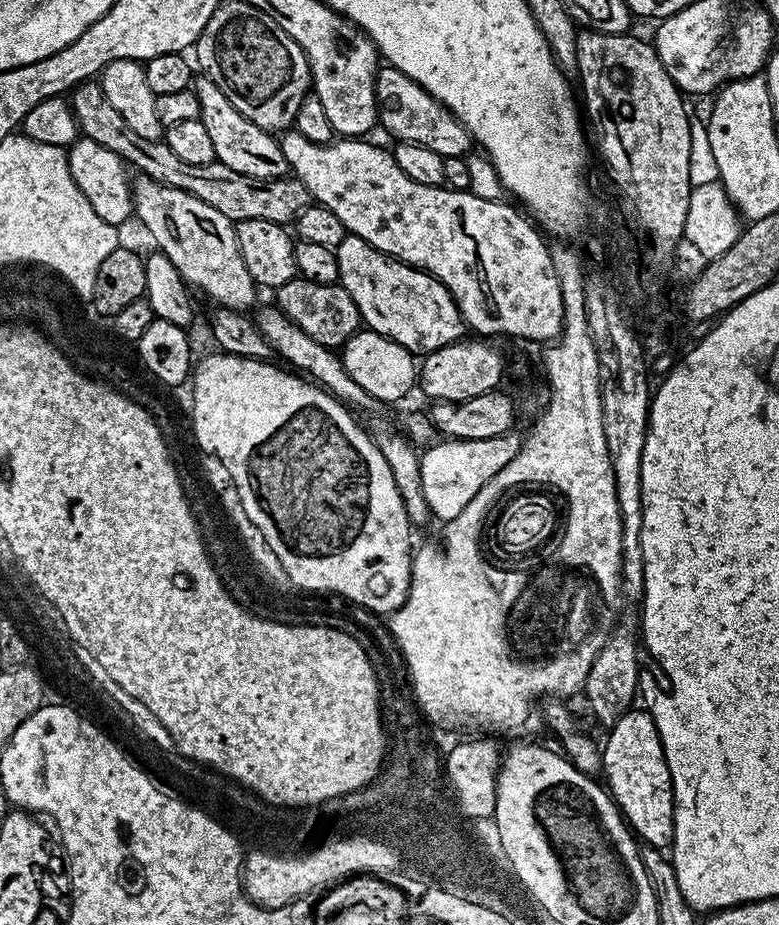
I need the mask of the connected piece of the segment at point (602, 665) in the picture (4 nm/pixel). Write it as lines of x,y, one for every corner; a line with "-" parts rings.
621,619
594,658
590,674
582,689
582,696
588,699
588,708
596,715
596,720
600,724
616,724
633,707
636,679
640,676
639,670
636,669
636,644
638,648
637,621

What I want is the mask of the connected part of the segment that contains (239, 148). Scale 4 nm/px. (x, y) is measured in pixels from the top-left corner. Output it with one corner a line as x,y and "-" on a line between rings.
197,79
194,91
198,94
200,103
200,120
210,133
214,154
219,163
230,166
230,170
238,170
238,174
259,180
277,180
280,176
289,175
290,169
280,149
280,141
273,133
254,126
254,122
234,110
230,98
226,98
226,94
218,90
213,80

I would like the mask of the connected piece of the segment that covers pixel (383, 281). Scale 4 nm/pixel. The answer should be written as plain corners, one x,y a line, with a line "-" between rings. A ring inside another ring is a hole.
351,234
345,235
343,242
334,251
338,258
338,282
350,294
350,298
354,298
361,321
371,331
398,342
413,354
427,354
447,344
455,344
465,335
464,315
458,310
450,290
446,290
446,286
442,286
442,282
438,282
430,273
403,264
401,260
394,260
385,252
370,247
362,238

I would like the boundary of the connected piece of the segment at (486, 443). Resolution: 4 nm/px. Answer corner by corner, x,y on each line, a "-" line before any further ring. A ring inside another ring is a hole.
509,434
481,440
444,438
425,447
419,453
422,494
426,494
426,506
430,506
433,517
437,521
447,522
461,514
482,486
486,486
518,454
521,443
519,435

